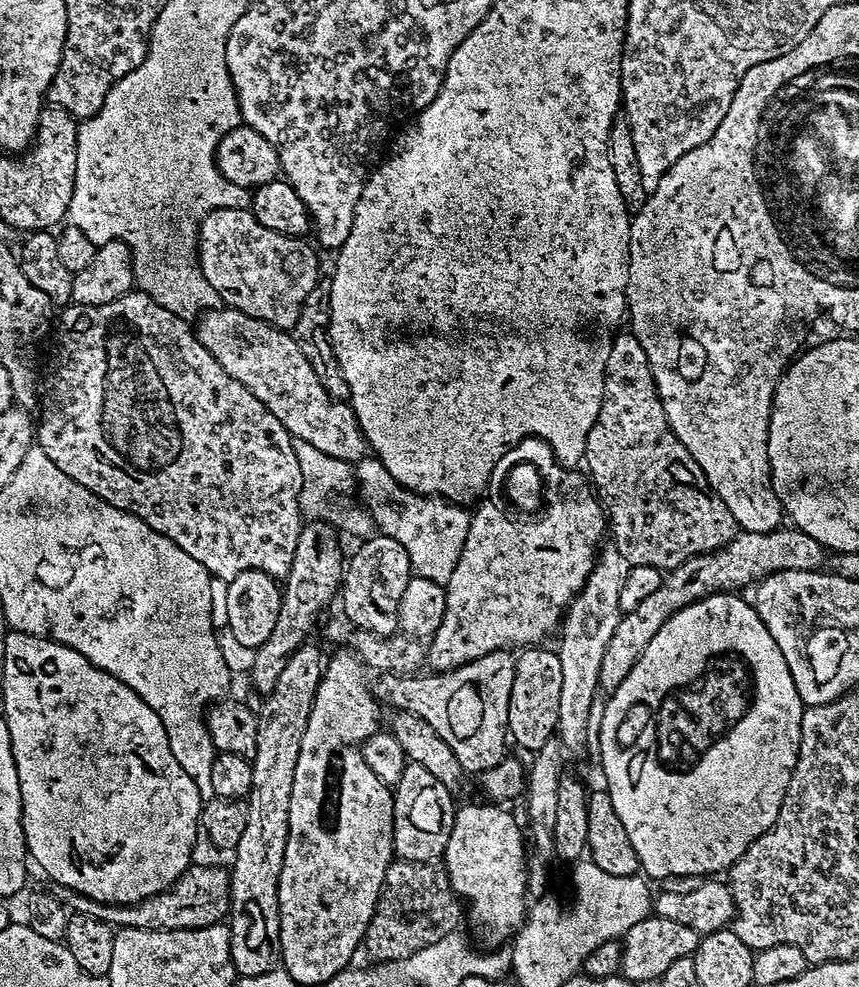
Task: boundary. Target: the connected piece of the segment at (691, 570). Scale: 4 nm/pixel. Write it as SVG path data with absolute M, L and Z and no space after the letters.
M781 526L770 532L737 531L736 537L725 548L703 552L701 556L690 558L671 569L661 579L658 590L653 590L639 606L634 606L634 610L623 613L602 657L601 670L598 672L599 689L610 694L618 686L622 686L622 678L630 674L642 650L650 646L650 638L654 638L654 634L658 634L658 630L662 630L664 623L678 614L678 610L690 606L694 601L716 592L735 593L735 588L755 585L775 572L818 572L825 564L824 545L810 538L810 534L806 534L801 528Z

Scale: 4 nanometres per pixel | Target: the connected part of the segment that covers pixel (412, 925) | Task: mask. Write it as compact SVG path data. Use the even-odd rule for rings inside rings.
M393 859L386 870L384 885L376 903L374 914L370 918L370 926L364 935L363 951L368 951L373 961L387 962L404 960L410 954L422 950L426 945L438 942L438 938L446 938L457 931L462 924L462 901L450 886L448 875L443 863L410 862L409 860Z

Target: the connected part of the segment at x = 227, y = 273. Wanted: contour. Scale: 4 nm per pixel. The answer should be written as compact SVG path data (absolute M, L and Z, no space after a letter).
M248 208L214 210L200 222L200 269L206 282L214 286L217 297L227 307L237 308L242 314L250 314L250 318L258 318L262 322L274 325L275 328L292 330L296 327L306 296L314 290L321 279L320 264L312 253L313 245L304 243L308 242L300 238L283 236L274 230L266 230L266 226L262 226L262 222L258 222Z

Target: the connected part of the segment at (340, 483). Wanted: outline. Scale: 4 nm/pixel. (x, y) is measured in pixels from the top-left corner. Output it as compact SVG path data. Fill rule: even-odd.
M296 437L292 439L292 446L302 473L302 490L299 492L301 517L308 522L323 520L324 523L336 526L339 533L354 536L356 540L365 540L375 535L376 527L372 517L356 510L352 511L352 506L358 498L353 465L347 460L331 458L322 450L315 449L310 442L303 442Z

